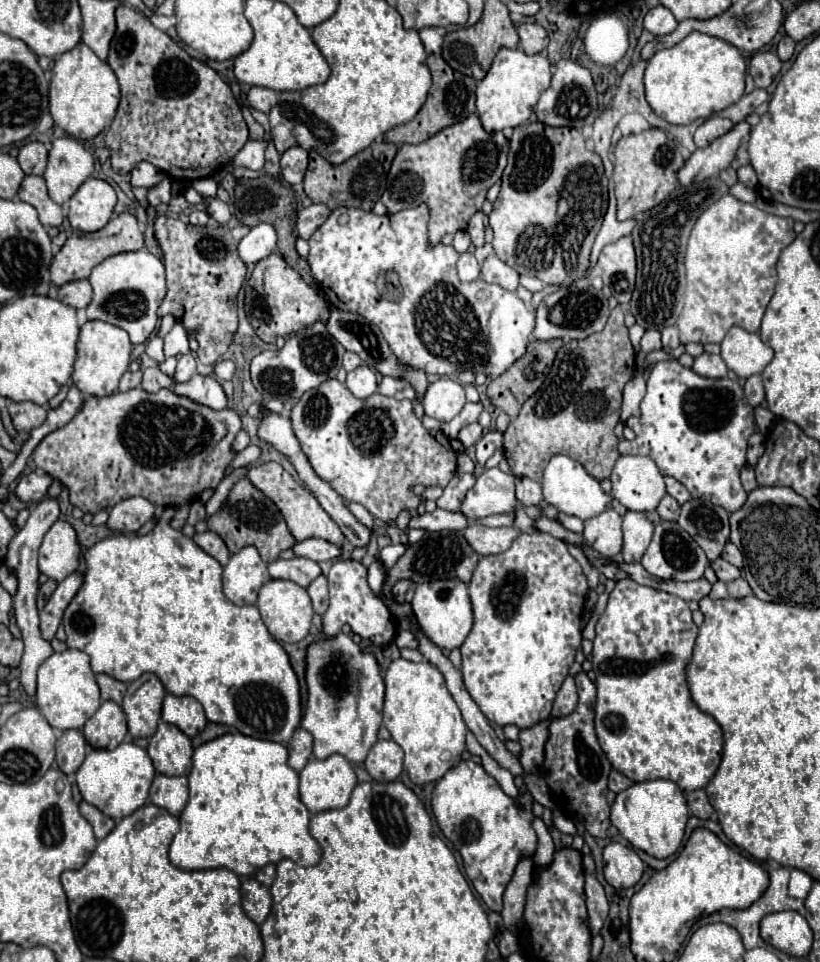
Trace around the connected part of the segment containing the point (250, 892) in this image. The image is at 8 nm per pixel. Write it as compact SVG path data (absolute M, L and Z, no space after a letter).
M249 879L249 881L245 881L241 885L241 901L243 901L245 913L257 925L261 925L267 919L267 915L271 913L271 905L273 905L271 893L269 893L269 889L265 885L261 885L255 879Z

